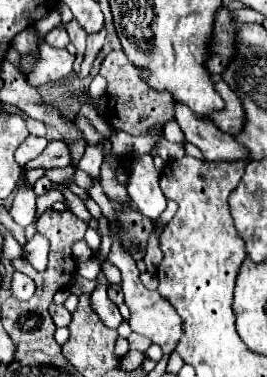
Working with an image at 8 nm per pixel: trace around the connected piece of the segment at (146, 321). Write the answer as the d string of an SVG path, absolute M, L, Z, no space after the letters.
M113 236L113 246L111 246L107 260L113 262L121 270L121 276L123 276L121 288L123 288L123 294L125 294L125 304L131 310L131 318L129 318L131 330L147 336L153 344L161 346L165 356L169 356L175 350L175 344L183 336L183 320L179 320L179 314L175 312L175 308L171 308L171 302L167 298L159 296L159 292L151 292L151 290L143 290L143 288L139 292L139 270L135 266L135 260L127 252L123 252L123 248L115 240L115 236Z

